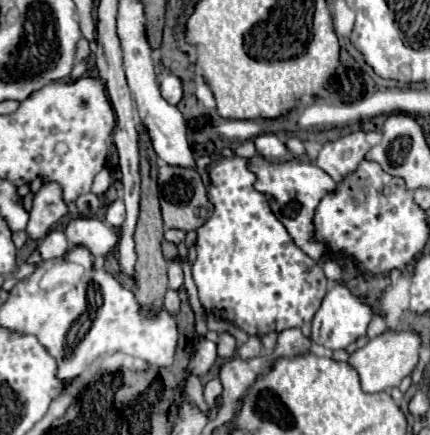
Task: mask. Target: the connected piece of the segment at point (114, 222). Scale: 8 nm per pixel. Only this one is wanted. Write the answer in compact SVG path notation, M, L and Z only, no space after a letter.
M114 200L114 202L108 206L106 222L108 222L110 226L120 228L120 226L122 226L122 218L124 218L124 204L122 204L122 200Z

